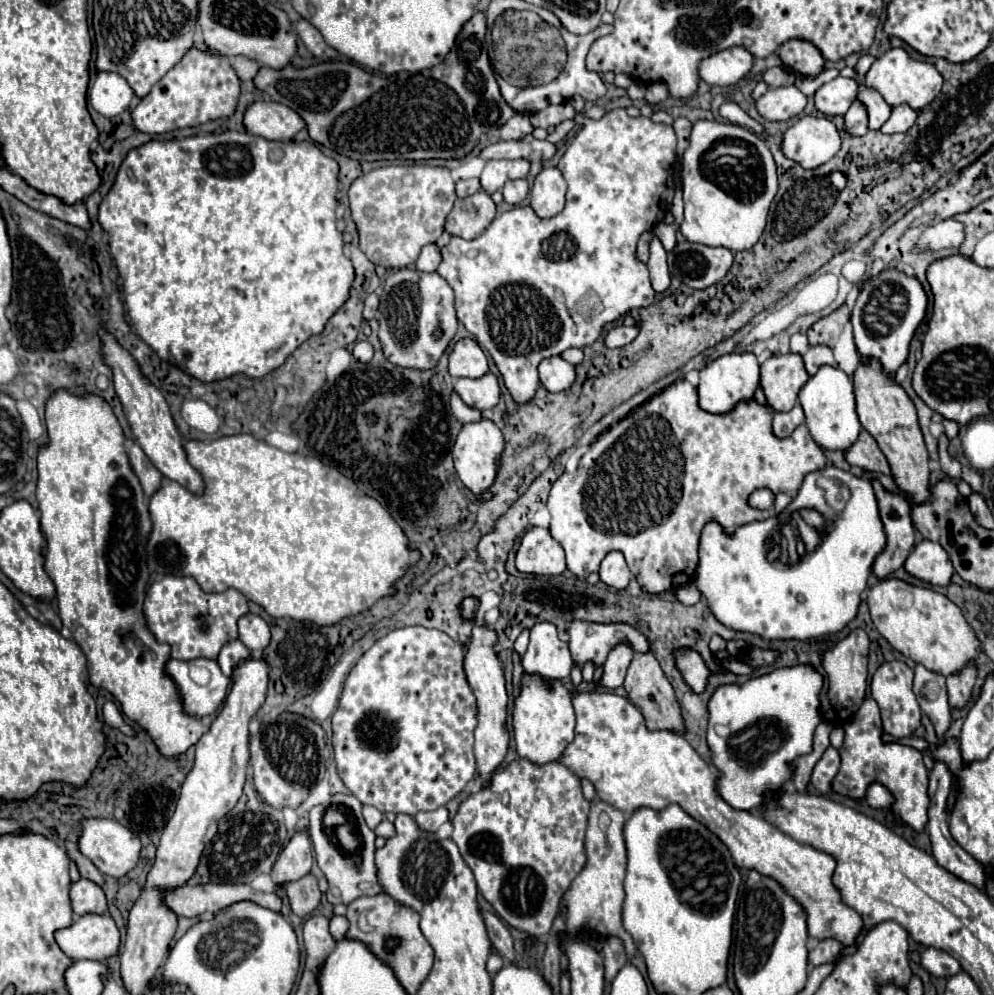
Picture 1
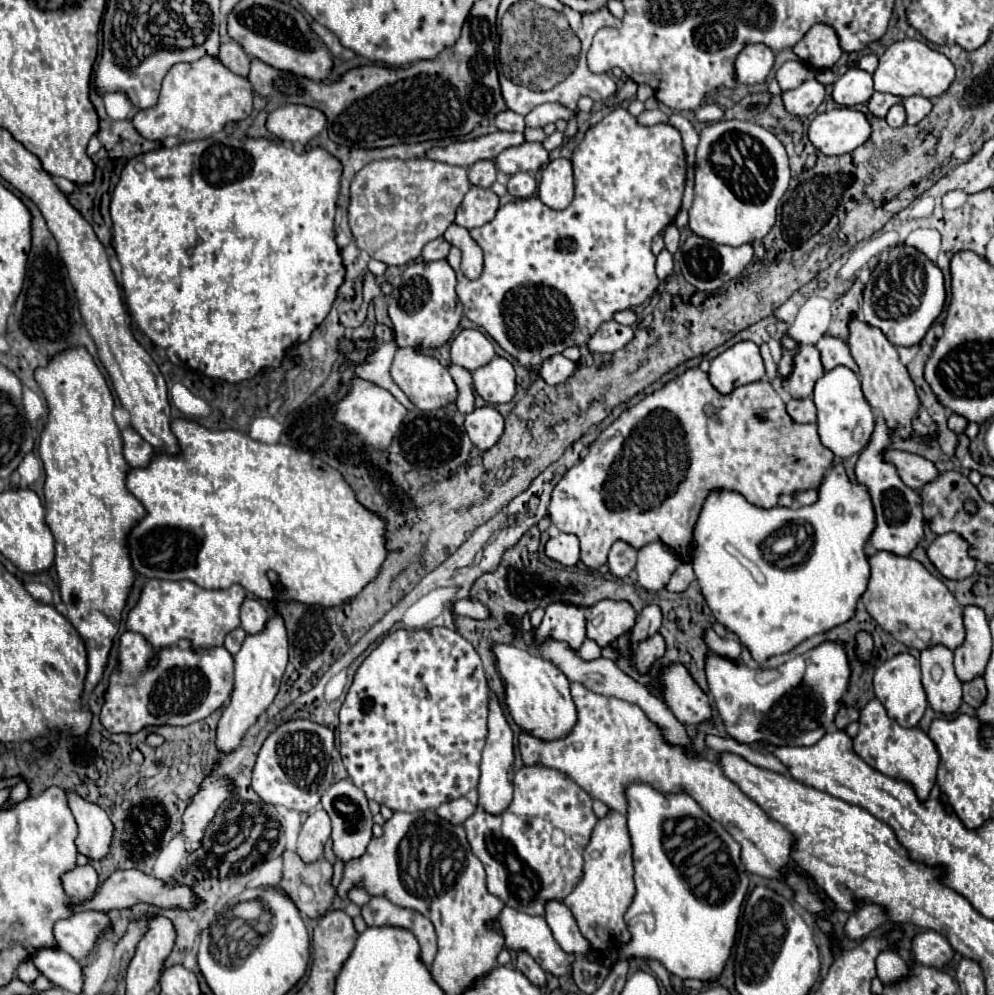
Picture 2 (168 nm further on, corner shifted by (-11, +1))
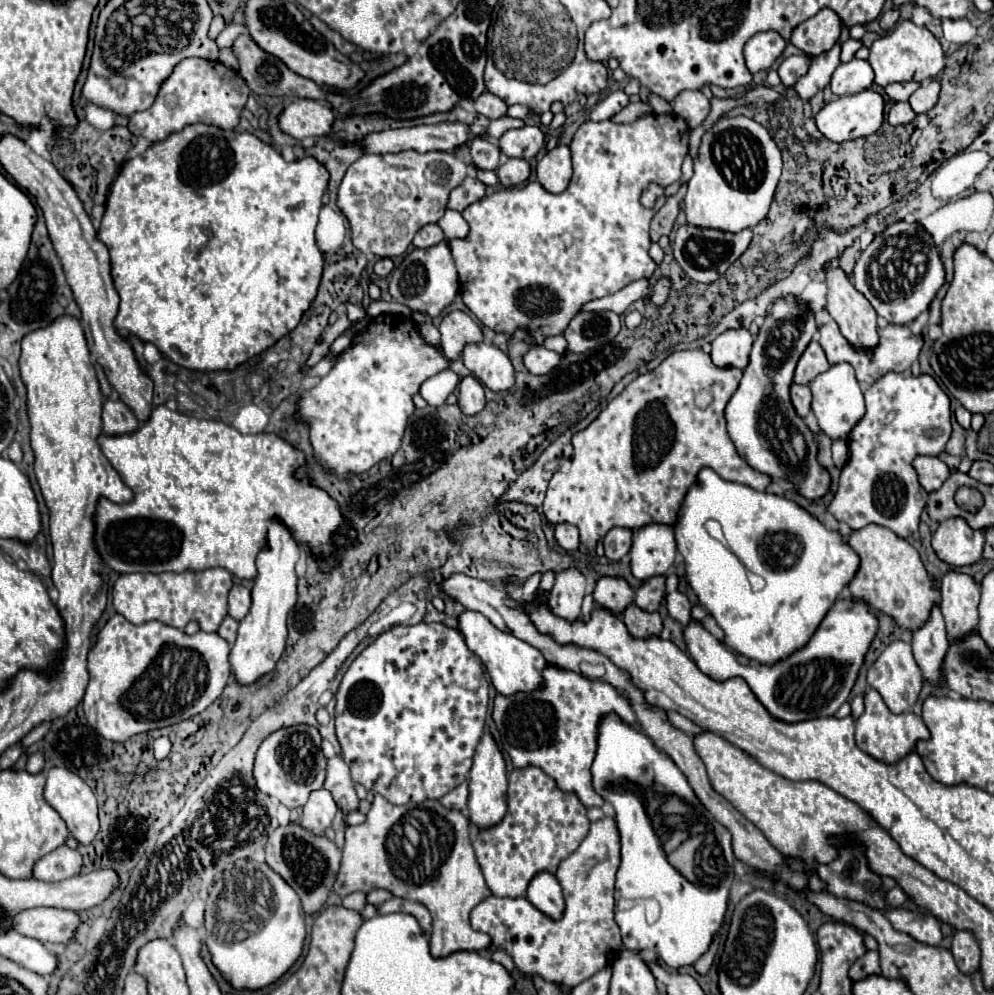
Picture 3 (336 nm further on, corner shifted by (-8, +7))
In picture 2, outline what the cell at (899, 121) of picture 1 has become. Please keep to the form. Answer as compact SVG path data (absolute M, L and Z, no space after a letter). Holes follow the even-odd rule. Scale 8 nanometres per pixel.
M909 96L903 100L903 106L907 110L907 124L917 124L931 112L933 104L923 96Z

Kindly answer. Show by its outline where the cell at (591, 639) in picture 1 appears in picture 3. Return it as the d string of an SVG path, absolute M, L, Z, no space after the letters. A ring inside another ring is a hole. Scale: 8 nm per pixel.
M602 576L594 588L596 604L612 610L614 614L622 614L628 604L634 600L634 590L624 578L618 576Z

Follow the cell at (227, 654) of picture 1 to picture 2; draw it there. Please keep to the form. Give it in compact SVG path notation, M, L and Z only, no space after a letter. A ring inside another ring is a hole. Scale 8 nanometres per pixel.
M235 628L227 638L225 638L225 648L229 650L229 654L231 656L235 656L237 652L239 652L239 648L241 648L241 644L243 644L243 638L245 638L247 634L245 634L245 630L243 628Z

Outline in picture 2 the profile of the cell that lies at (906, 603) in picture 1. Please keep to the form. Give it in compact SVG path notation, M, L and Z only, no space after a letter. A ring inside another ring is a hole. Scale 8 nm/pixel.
M877 552L869 558L871 580L861 596L867 612L877 624L909 648L925 650L931 646L947 646L955 650L963 642L963 608L947 586L935 578L923 564L913 558Z

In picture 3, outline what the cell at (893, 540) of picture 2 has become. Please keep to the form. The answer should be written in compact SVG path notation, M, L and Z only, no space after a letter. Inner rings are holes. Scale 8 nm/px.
M888 372L880 380L876 380L866 392L866 414L864 418L852 428L848 436L850 460L842 468L838 490L828 506L830 514L836 520L846 522L852 530L864 528L866 524L880 524L890 528L900 538L908 538L918 530L920 514L926 506L928 492L920 486L918 474L912 466L916 456L938 456L944 452L946 442L950 440L952 426L950 426L950 398L938 386L938 382L928 374L902 374L902 372Z

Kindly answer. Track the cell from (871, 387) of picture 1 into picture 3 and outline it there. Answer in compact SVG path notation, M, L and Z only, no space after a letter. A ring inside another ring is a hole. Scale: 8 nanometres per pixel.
M828 262L824 266L824 272L826 272L826 286L828 286L828 294L826 294L828 314L838 322L840 332L852 346L874 348L878 344L878 324L876 324L876 312L874 312L872 304L866 300L866 296L862 292L858 292L854 288L850 276L840 266L834 266Z

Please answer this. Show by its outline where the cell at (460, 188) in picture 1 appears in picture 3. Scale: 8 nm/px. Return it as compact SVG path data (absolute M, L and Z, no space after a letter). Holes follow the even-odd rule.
M474 138L468 148L470 148L472 164L474 164L476 168L496 170L498 158L500 158L500 148L498 148L496 144L488 142L488 138Z

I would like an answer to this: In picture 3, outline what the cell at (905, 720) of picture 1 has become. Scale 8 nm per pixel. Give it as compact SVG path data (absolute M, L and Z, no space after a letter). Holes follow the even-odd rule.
M892 642L880 656L878 660L870 666L868 670L868 684L880 692L880 696L884 698L886 706L900 714L904 710L910 710L912 704L916 702L920 688L922 688L922 672L912 656L912 648L906 642Z

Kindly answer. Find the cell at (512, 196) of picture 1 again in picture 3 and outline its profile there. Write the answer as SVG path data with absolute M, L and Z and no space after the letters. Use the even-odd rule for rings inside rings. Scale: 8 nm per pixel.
M508 158L506 164L502 164L498 170L498 180L504 184L504 186L518 186L522 182L528 180L530 176L530 164L522 158Z

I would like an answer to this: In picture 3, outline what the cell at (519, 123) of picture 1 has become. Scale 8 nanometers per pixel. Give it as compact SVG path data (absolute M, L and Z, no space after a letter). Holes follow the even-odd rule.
M482 92L474 102L474 108L478 114L484 114L486 118L494 120L494 118L500 118L500 116L506 116L506 104L504 100L500 100L498 96L492 96L490 92Z

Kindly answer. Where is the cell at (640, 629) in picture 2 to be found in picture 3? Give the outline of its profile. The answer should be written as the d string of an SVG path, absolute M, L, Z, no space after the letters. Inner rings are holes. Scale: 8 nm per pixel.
M654 576L648 578L640 584L640 588L636 588L636 596L634 596L634 604L640 606L642 610L654 612L658 610L662 598L666 592L666 576Z

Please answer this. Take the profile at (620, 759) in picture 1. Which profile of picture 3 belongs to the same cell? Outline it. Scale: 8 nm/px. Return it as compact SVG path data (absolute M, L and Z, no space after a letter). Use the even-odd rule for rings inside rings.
M548 664L542 672L544 688L536 688L536 692L516 692L512 696L496 696L494 698L494 710L492 720L500 732L500 746L510 756L514 768L526 768L526 766L538 766L542 768L562 792L572 792L578 796L578 800L586 806L602 806L604 800L592 790L592 778L590 778L590 766L596 756L596 728L600 716L608 712L616 712L624 722L636 726L634 712L628 704L628 700L608 682L602 680L590 680L582 674L556 668Z

